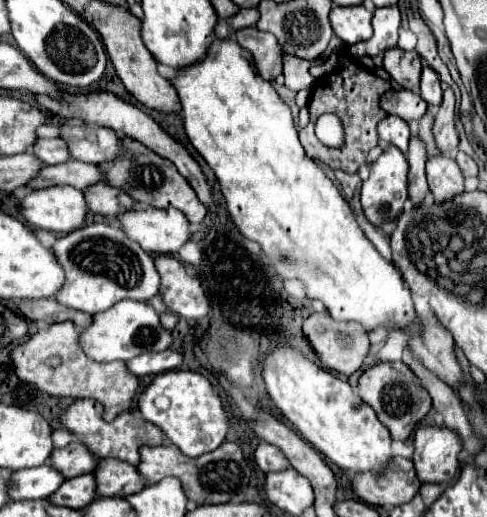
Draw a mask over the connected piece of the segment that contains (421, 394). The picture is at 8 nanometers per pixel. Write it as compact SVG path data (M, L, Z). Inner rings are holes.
M379 362L365 370L359 378L359 396L375 410L379 422L391 432L393 440L407 440L421 418L431 410L427 390L403 362Z

